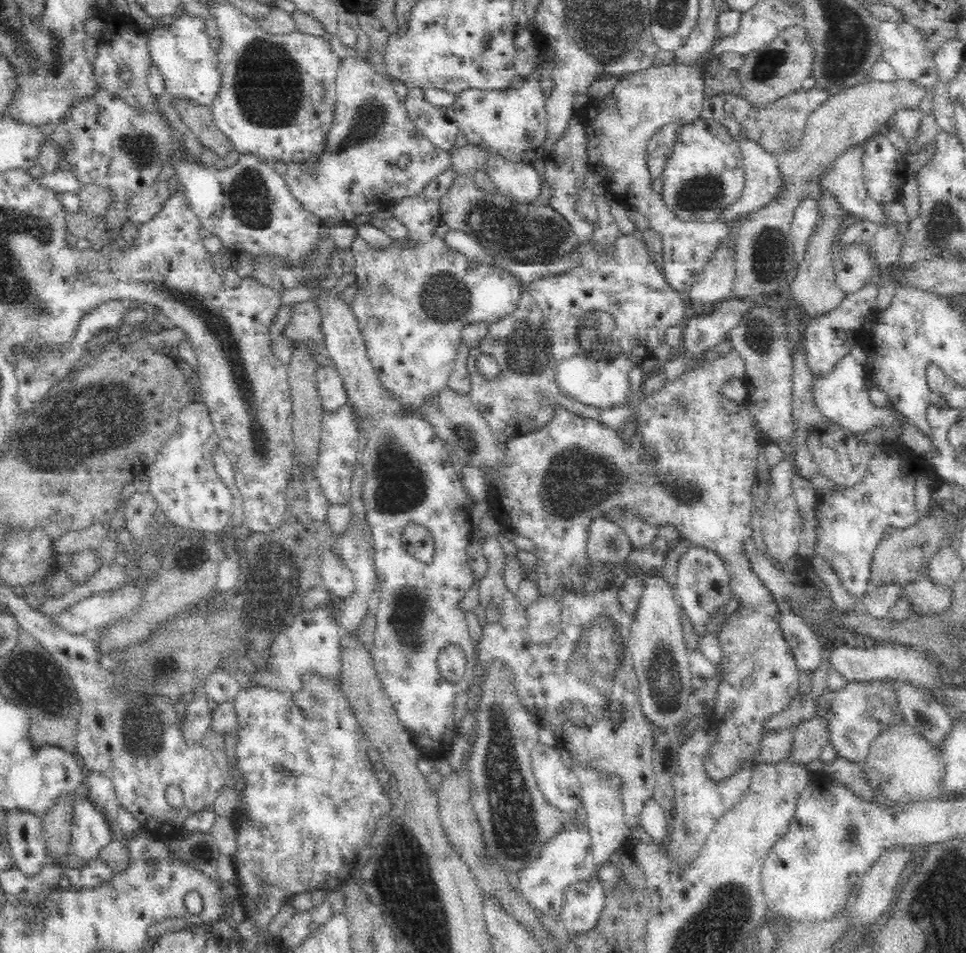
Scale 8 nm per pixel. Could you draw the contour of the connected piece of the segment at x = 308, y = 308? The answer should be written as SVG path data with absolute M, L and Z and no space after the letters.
M300 300L300 302L292 302L290 305L290 320L284 324L280 336L288 338L288 340L304 340L304 338L315 338L319 340L320 352L326 351L324 346L322 331L320 330L320 316L312 302Z

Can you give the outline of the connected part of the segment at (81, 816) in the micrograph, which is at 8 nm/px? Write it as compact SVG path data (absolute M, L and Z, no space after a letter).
M87 797L77 798L73 802L72 836L75 858L81 864L90 859L98 850L111 840L104 823L104 815Z

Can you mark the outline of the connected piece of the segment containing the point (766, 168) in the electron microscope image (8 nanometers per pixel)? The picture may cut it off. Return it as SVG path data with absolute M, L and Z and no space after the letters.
M742 129L736 130L732 138L738 143L745 168L745 188L741 197L729 206L725 214L725 222L736 219L740 212L750 212L760 204L768 202L778 186L778 169L776 155L766 151L756 141L744 134Z

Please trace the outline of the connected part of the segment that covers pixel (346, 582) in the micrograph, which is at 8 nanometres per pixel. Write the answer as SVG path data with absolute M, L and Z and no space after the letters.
M328 553L319 561L319 576L331 596L347 598L357 589L356 579L347 564Z

